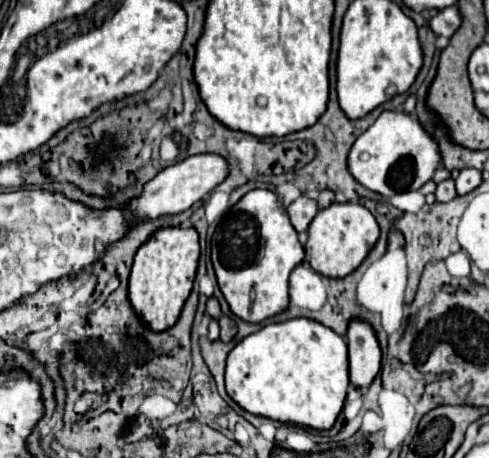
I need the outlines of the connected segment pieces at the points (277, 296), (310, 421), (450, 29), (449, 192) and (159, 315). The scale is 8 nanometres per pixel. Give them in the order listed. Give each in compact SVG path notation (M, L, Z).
M271 190L247 192L217 224L211 240L211 260L219 288L233 314L247 322L263 322L289 304L289 274L305 258L289 216Z
M309 318L265 324L237 342L227 354L227 394L243 410L285 424L329 430L343 408L347 386L349 362L345 338Z
M457 4L439 10L439 12L429 20L429 26L431 26L431 30L433 30L437 36L447 36L447 38L451 38L451 36L459 30L459 26L461 26L461 14L459 14Z
M449 178L449 180L441 182L441 184L437 184L435 196L437 196L437 202L449 202L449 200L453 200L453 198L457 196L457 192L455 192L455 182Z
M159 228L159 232L151 234L151 240L147 240L135 254L135 262L133 262L133 270L131 270L131 278L129 278L129 298L131 304L135 308L137 314L141 314L141 318L155 330L167 330L169 326L173 326L179 318L179 312L185 304L185 300L189 298L189 292L193 288L193 280L195 280L195 272L197 272L197 262L199 262L199 234L197 230L191 228Z

